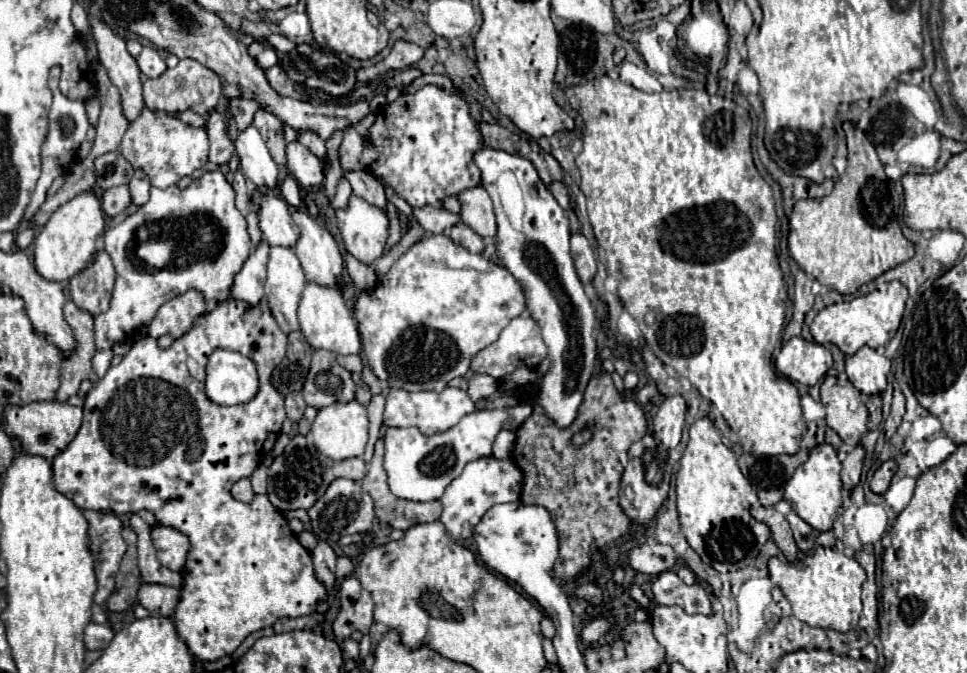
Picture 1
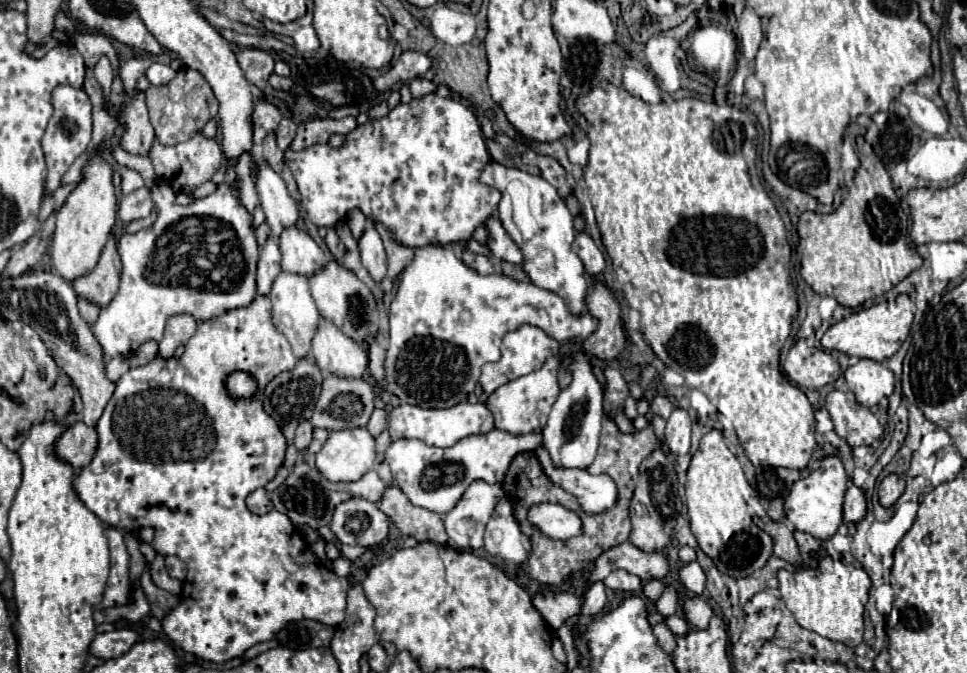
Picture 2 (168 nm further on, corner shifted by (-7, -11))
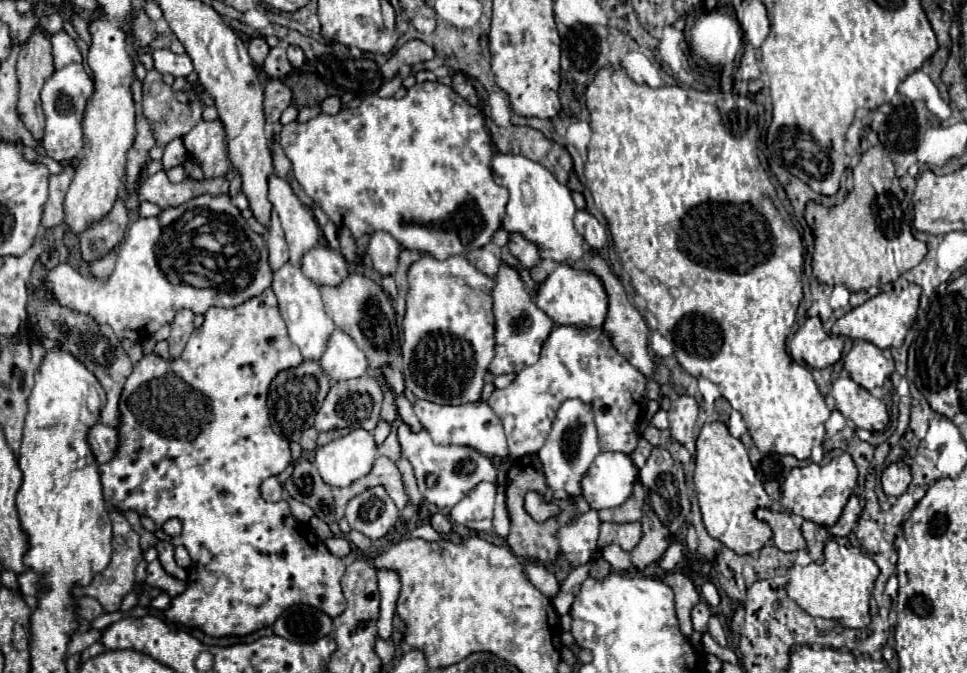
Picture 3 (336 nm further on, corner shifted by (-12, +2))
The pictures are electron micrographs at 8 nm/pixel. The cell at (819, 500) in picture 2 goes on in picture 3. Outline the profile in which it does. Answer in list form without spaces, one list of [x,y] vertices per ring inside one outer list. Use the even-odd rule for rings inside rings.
[[[839,450],[839,456],[833,458],[825,466],[809,464],[803,468],[801,466],[793,468],[787,474],[785,482],[781,484],[781,504],[791,514],[799,514],[805,520],[811,520],[819,526],[833,526],[839,520],[855,486],[857,486],[857,468],[855,468],[851,456],[843,450]]]

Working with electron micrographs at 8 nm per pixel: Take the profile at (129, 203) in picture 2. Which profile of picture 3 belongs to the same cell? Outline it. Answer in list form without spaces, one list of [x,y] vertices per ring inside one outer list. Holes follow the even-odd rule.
[[[157,172],[153,176],[147,176],[143,184],[139,186],[139,200],[153,202],[161,206],[161,210],[165,210],[165,208],[175,208],[179,204],[185,204],[187,200],[201,196],[201,194],[219,196],[219,194],[227,194],[228,190],[227,178],[193,180],[187,176],[183,182],[173,184],[169,182],[165,172]]]

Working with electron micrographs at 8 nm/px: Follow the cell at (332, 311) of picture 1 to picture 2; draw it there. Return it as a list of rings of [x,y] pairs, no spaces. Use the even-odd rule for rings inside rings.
[[[320,317],[318,333],[312,341],[312,357],[322,373],[338,377],[362,377],[368,369],[368,353],[358,341],[350,341],[332,321]]]

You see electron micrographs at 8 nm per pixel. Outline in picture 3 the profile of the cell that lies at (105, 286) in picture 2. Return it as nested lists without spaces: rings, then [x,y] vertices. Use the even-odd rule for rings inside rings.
[[[117,198],[115,206],[107,216],[91,224],[79,238],[81,238],[81,254],[83,260],[95,262],[103,258],[109,250],[113,250],[125,236],[127,230],[127,210],[123,198]]]

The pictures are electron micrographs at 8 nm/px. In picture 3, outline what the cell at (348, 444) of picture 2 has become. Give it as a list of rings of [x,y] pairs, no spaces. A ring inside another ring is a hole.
[[[355,428],[347,436],[315,450],[315,466],[321,478],[333,488],[345,488],[367,476],[375,458],[375,440],[363,428]]]

